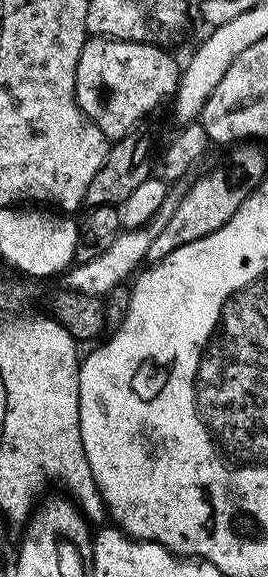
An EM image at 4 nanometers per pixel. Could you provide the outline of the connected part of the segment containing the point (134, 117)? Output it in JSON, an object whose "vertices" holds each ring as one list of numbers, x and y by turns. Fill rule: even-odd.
{"vertices":[[90,36,79,55,75,75,77,106,110,142,138,128,152,109,159,108,164,101,166,104,177,92,182,66,167,50,149,44,148,40,114,41]]}

